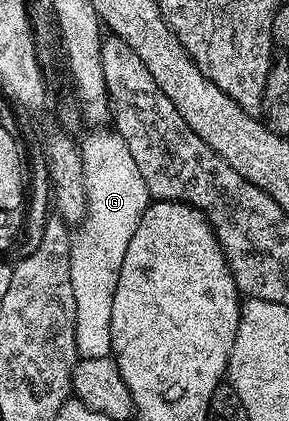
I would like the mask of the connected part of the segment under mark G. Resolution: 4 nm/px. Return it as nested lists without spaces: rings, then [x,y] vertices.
[[[100,126],[89,131],[85,140],[79,141],[82,154],[82,174],[86,178],[86,202],[88,212],[72,237],[72,257],[70,258],[70,286],[74,286],[74,306],[76,307],[76,351],[83,358],[112,356],[110,338],[110,306],[114,306],[114,290],[118,286],[118,274],[122,270],[122,258],[126,258],[126,246],[146,214],[150,197],[146,181],[130,155],[130,146],[114,130]]]

